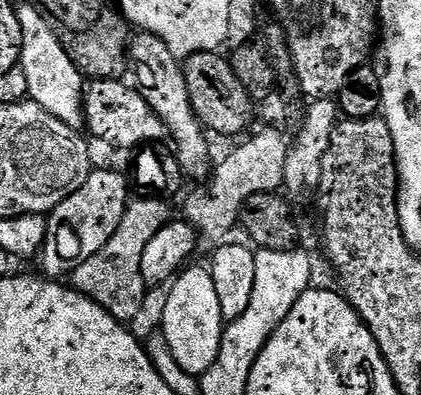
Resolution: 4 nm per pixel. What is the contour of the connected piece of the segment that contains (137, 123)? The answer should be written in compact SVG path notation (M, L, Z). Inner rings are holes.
M122 79L91 80L83 93L83 115L85 128L99 140L115 148L138 149L144 144L162 141L168 135L163 119L151 109L149 102L131 86L126 88Z

